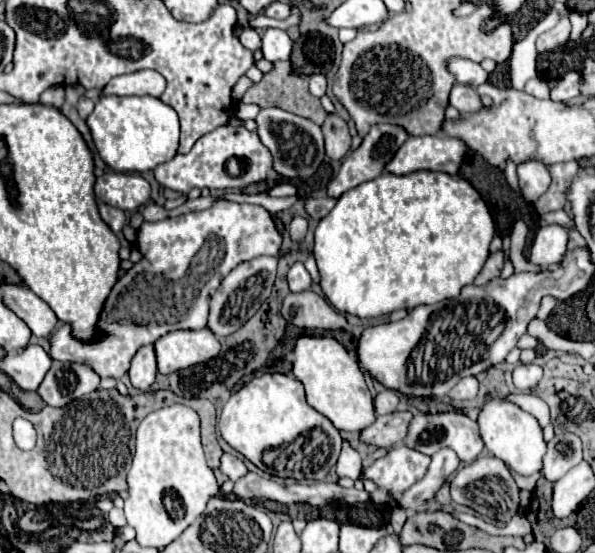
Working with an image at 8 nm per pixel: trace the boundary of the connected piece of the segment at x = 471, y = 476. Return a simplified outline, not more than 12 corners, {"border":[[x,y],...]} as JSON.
{"border":[[495,456],[451,480],[451,498],[501,524],[519,508],[517,484]]}

